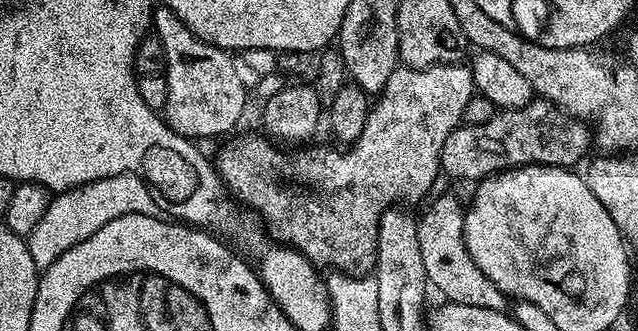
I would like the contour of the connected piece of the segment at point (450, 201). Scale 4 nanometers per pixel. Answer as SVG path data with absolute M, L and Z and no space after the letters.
M453 195L439 196L418 218L418 242L424 260L428 284L443 293L446 300L464 303L471 307L490 310L508 310L509 299L505 293L475 263L464 245L464 206Z

